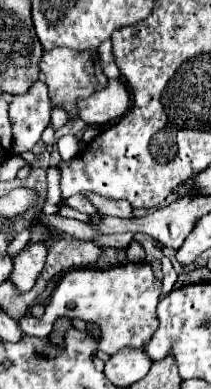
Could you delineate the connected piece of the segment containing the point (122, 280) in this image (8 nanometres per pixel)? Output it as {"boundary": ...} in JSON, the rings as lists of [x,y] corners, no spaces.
{"boundary":[[[147,262],[143,264],[125,264],[107,270],[95,268],[79,268],[71,270],[63,276],[59,286],[55,288],[51,300],[45,306],[45,314],[35,318],[27,314],[21,318],[19,326],[25,334],[31,336],[49,336],[55,318],[81,318],[89,326],[95,324],[101,330],[99,350],[107,354],[117,354],[123,348],[141,348],[157,330],[157,314],[155,308],[161,298],[161,282],[153,276],[153,270]]]}

